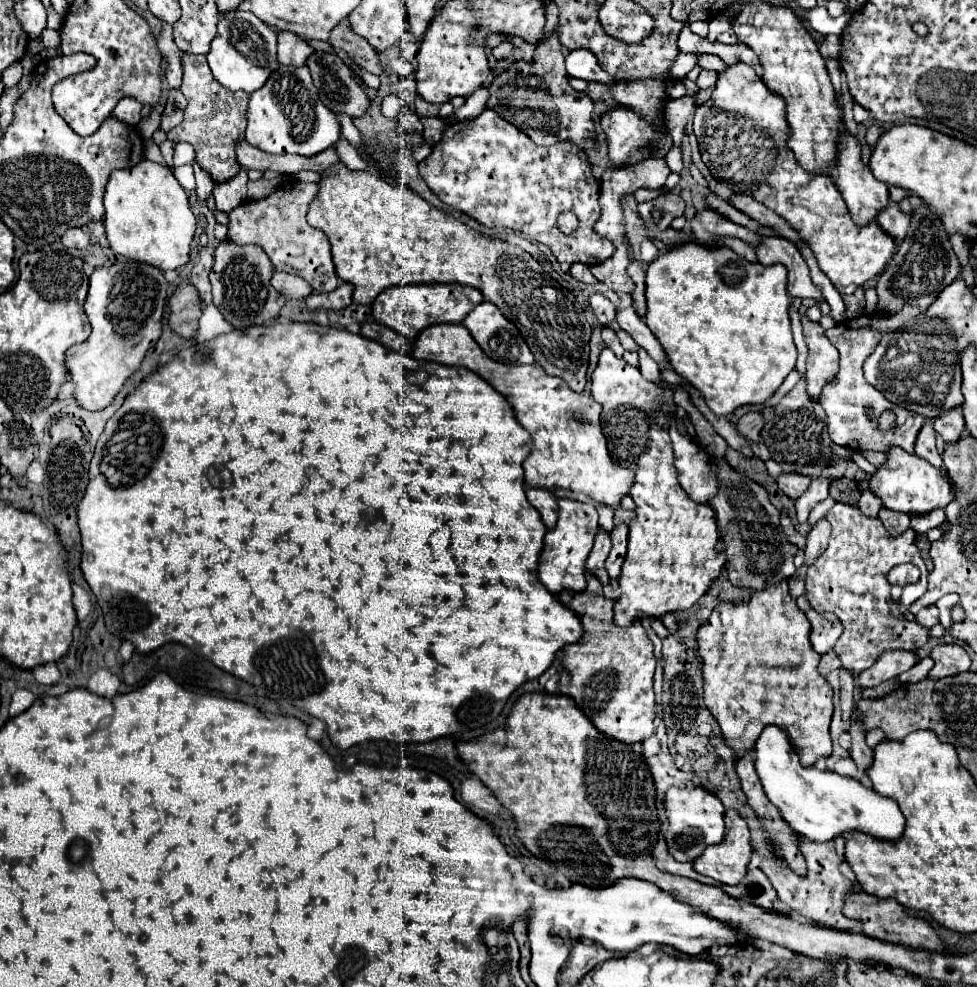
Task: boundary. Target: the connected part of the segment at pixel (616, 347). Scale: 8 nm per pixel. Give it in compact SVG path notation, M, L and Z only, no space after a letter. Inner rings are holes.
M607 326L603 328L603 342L605 342L607 348L611 348L615 352L615 356L623 356L623 346L621 346L617 334L611 328L607 328Z

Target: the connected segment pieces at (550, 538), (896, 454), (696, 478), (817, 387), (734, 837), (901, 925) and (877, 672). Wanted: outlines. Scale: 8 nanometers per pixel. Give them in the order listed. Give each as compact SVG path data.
M559 498L559 520L553 530L545 534L543 552L539 558L539 580L553 594L561 590L581 592L585 588L585 560L593 548L593 538L598 532L598 513L594 506L571 498Z
M891 448L887 452L885 464L877 468L877 472L871 476L867 486L883 500L885 508L907 512L907 514L927 514L935 508L945 508L951 500L955 500L953 482L941 468L935 468L933 464L927 464L927 460L903 452L901 448Z
M675 422L671 424L669 434L671 434L673 450L675 450L675 466L679 472L679 484L685 488L685 492L693 500L707 504L713 492L717 492L717 480L707 466L707 460L709 460L707 452L703 452L703 448L695 444L693 440L683 438L677 432Z
M805 314L801 316L803 334L809 346L809 358L807 358L807 392L811 398L819 398L823 384L833 378L837 372L839 352L835 346L827 340L827 334L819 322L809 320Z
M727 818L725 840L719 846L705 848L703 856L693 862L693 868L721 884L739 884L747 874L747 864L753 854L749 838L751 834L745 820L737 820L729 828Z
M853 892L851 898L847 898L847 906L843 910L845 916L857 918L863 922L863 932L871 938L889 942L889 944L899 944L899 946L907 946L907 948L921 948L921 950L929 950L929 952L945 952L945 944L939 938L939 934L935 932L935 928L923 920L923 918L915 918L909 916L907 910L895 900L895 898L877 898L865 892Z
M895 650L895 652L883 652L879 656L879 660L875 660L875 664L871 668L867 668L867 672L861 672L857 676L857 686L859 688L869 688L869 686L877 686L889 678L899 676L901 672L913 668L917 664L917 654L909 652L909 650Z

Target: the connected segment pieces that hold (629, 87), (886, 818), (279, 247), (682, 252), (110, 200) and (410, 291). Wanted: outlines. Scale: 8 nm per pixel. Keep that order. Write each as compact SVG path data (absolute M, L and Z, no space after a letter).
M659 80L645 82L617 82L607 86L611 96L625 106L631 106L645 120L655 122L659 112L663 110L665 84Z
M765 726L753 750L761 786L769 802L779 808L793 832L815 842L833 840L849 830L863 830L881 840L897 840L903 834L905 818L895 800L877 794L855 778L829 770L817 770L815 766L803 766L787 734L779 726Z
M291 182L263 200L241 204L229 212L229 240L235 244L257 244L265 250L275 270L297 270L315 292L331 292L339 286L335 264L331 260L329 240L321 230L315 230L305 220L307 206L317 194L317 184Z
M685 242L657 256L647 268L647 314L645 324L665 348L673 370L701 390L707 406L717 416L729 416L741 404L765 402L795 368L797 348L793 344L787 292L787 268L783 264L763 266L749 262L727 246L705 246Z
M141 160L139 164L135 164L131 168L111 172L109 182L105 186L105 220L103 220L103 224L105 224L109 246L115 254L119 254L127 260L147 262L161 270L177 270L179 266L189 262L189 250L191 250L191 240L195 234L197 220L189 208L189 196L181 188L181 184L175 180L173 172L167 166L155 164L151 160Z
M407 284L407 286L391 286L383 290L375 302L373 302L373 318L381 324L387 324L395 328L403 338L409 342L415 340L415 336L431 326L441 322L461 322L467 312L475 304L483 300L483 294L471 286L459 286L459 284Z

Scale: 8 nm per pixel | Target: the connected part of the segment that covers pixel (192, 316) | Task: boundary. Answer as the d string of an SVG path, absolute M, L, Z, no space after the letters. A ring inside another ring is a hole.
M183 282L169 296L167 306L169 306L169 328L187 340L193 338L197 332L197 322L201 318L199 290L193 284Z

